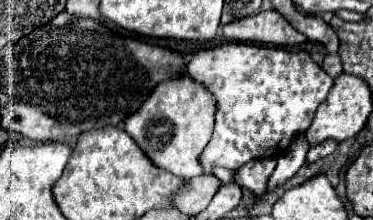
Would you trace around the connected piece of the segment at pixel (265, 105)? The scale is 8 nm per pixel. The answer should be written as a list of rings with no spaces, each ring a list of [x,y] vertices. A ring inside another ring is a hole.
[[[223,43],[211,49],[197,51],[193,59],[187,63],[187,73],[205,83],[217,99],[217,121],[211,143],[201,153],[203,173],[213,173],[213,167],[239,169],[245,163],[267,157],[267,155],[283,155],[291,141],[305,133],[313,121],[317,107],[327,99],[329,89],[333,87],[333,79],[311,59],[305,51],[285,51],[279,47],[263,47],[251,43]]]

